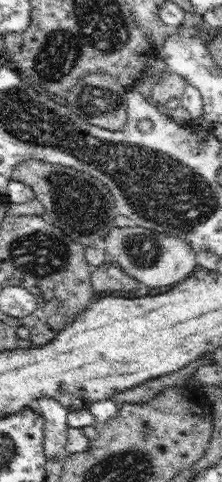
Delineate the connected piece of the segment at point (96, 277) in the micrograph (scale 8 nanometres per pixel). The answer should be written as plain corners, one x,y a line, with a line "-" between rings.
106,259
99,267
92,269
91,284
95,293
101,291
136,291
141,287
138,279
126,275
120,266

